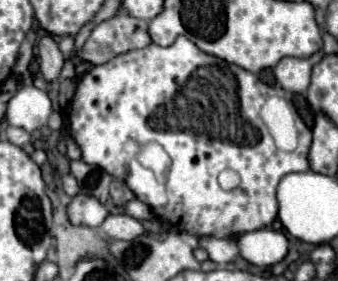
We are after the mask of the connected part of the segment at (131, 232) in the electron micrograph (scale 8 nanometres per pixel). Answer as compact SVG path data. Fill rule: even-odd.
M110 214L100 226L110 238L114 240L134 240L136 236L144 234L144 226L126 214Z

